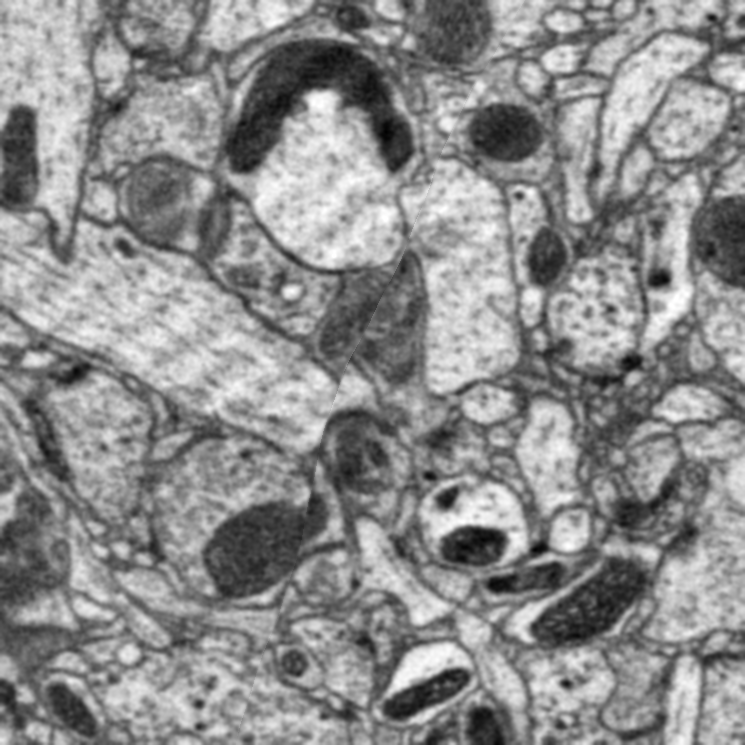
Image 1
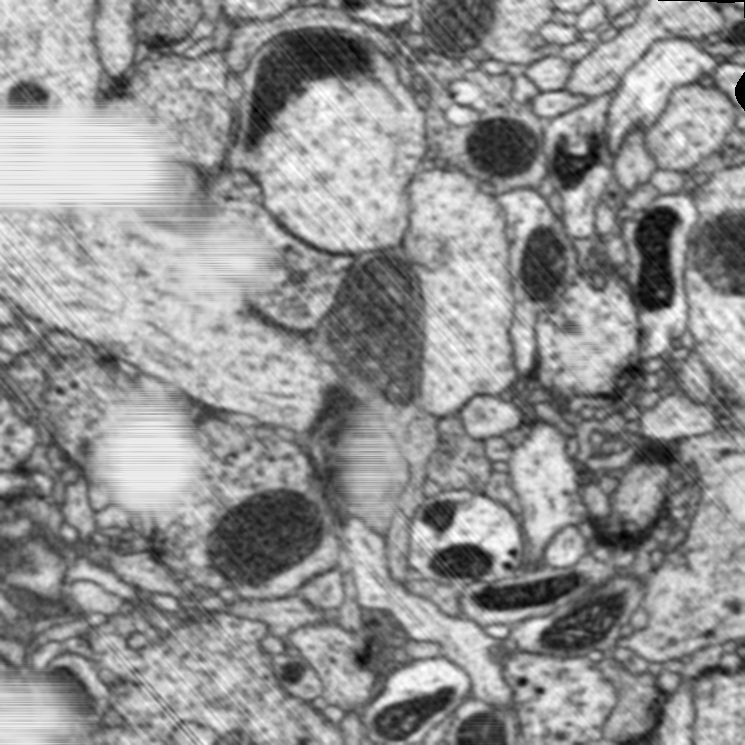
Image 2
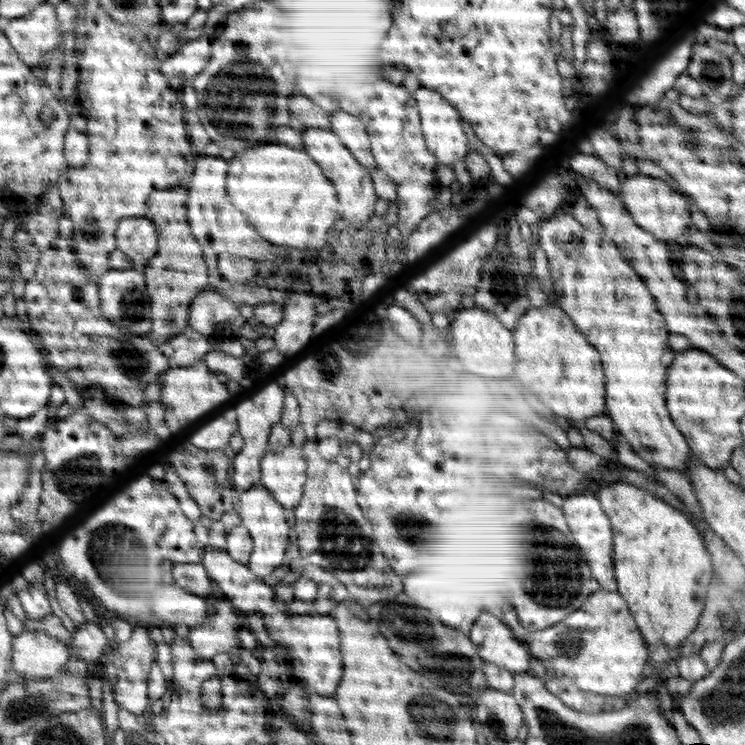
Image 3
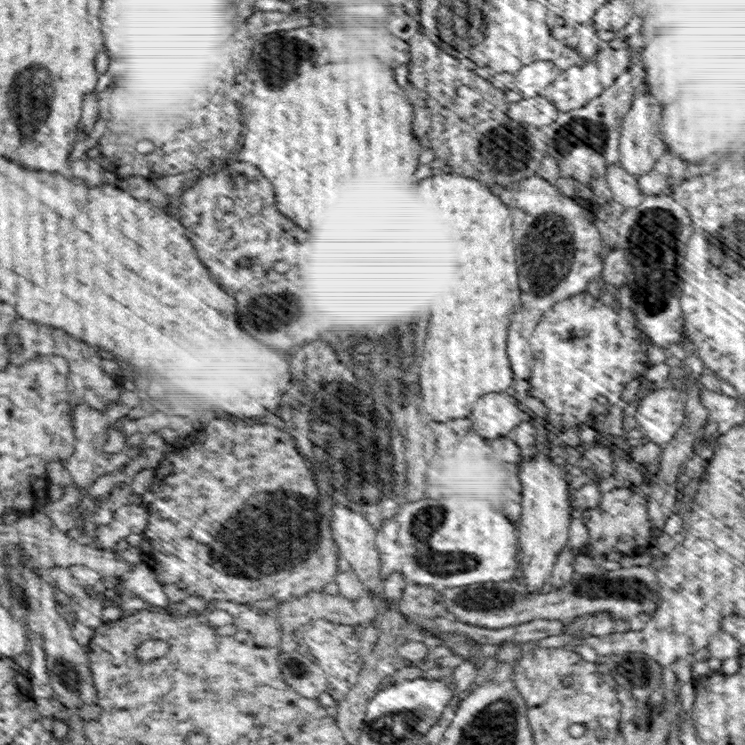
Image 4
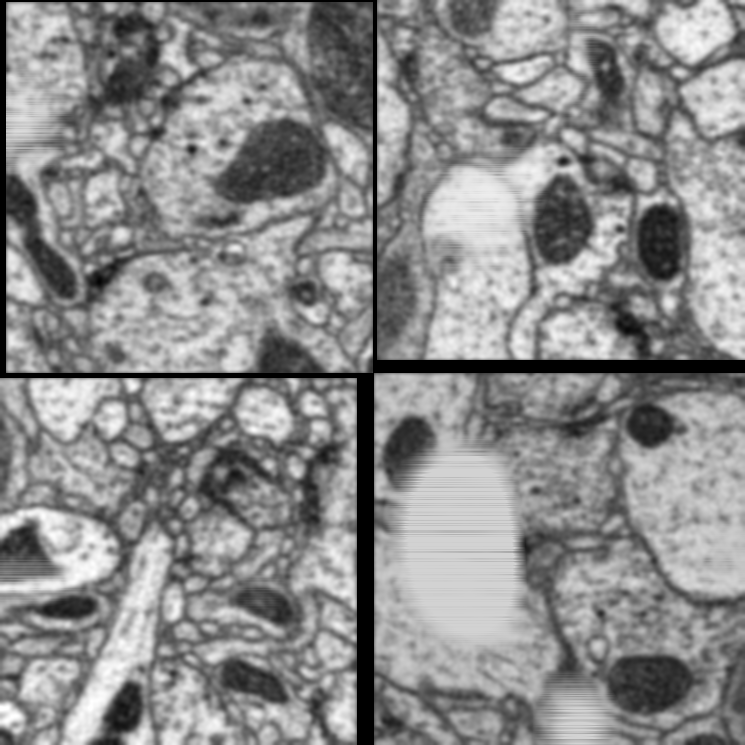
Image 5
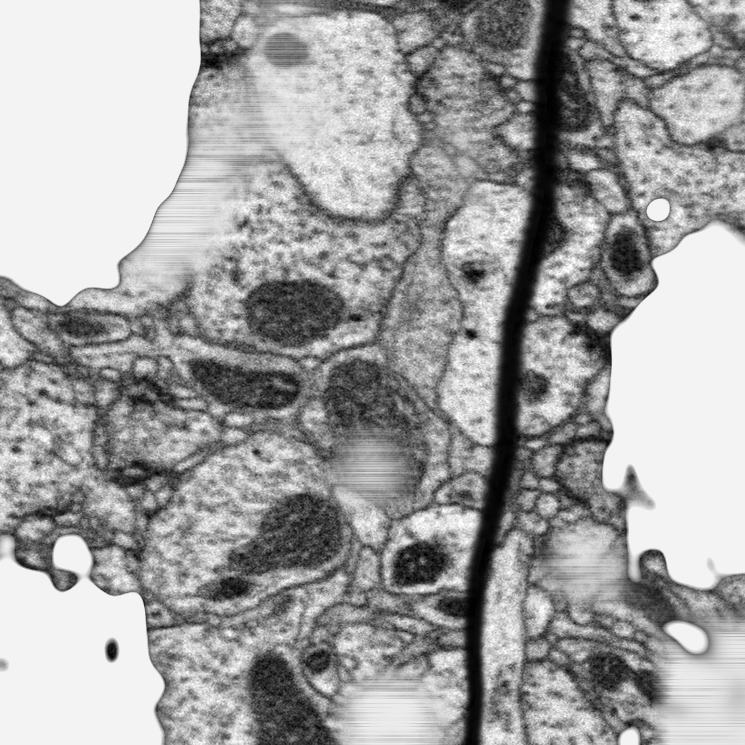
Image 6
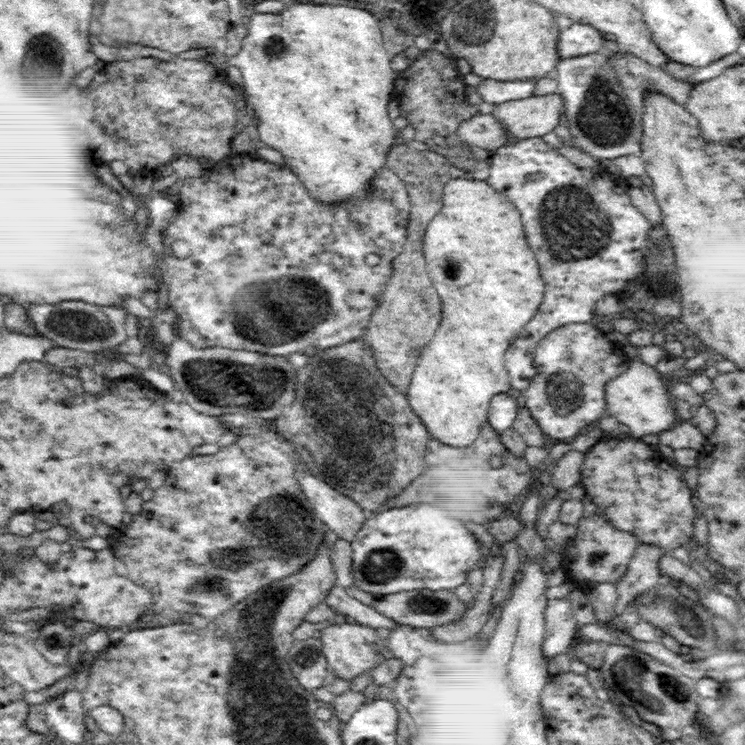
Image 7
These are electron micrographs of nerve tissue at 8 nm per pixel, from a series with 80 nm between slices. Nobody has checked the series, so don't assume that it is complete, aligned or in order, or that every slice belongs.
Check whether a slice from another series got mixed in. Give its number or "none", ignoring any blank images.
3

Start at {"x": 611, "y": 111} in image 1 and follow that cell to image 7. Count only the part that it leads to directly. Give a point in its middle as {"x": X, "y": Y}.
{"x": 690, "y": 25}

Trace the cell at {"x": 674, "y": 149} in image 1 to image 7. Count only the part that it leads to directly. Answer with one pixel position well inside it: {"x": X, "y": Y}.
{"x": 738, "y": 103}

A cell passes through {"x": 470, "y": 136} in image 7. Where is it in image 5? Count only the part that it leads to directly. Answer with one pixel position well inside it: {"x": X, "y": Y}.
{"x": 502, "y": 109}

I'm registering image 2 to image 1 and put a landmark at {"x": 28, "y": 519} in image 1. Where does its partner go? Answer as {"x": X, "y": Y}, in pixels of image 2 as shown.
{"x": 33, "y": 506}

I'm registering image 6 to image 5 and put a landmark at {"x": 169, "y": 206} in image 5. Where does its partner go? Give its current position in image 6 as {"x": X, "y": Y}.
{"x": 178, "y": 579}

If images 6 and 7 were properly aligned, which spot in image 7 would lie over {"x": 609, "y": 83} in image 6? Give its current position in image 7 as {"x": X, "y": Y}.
{"x": 643, "y": 86}

